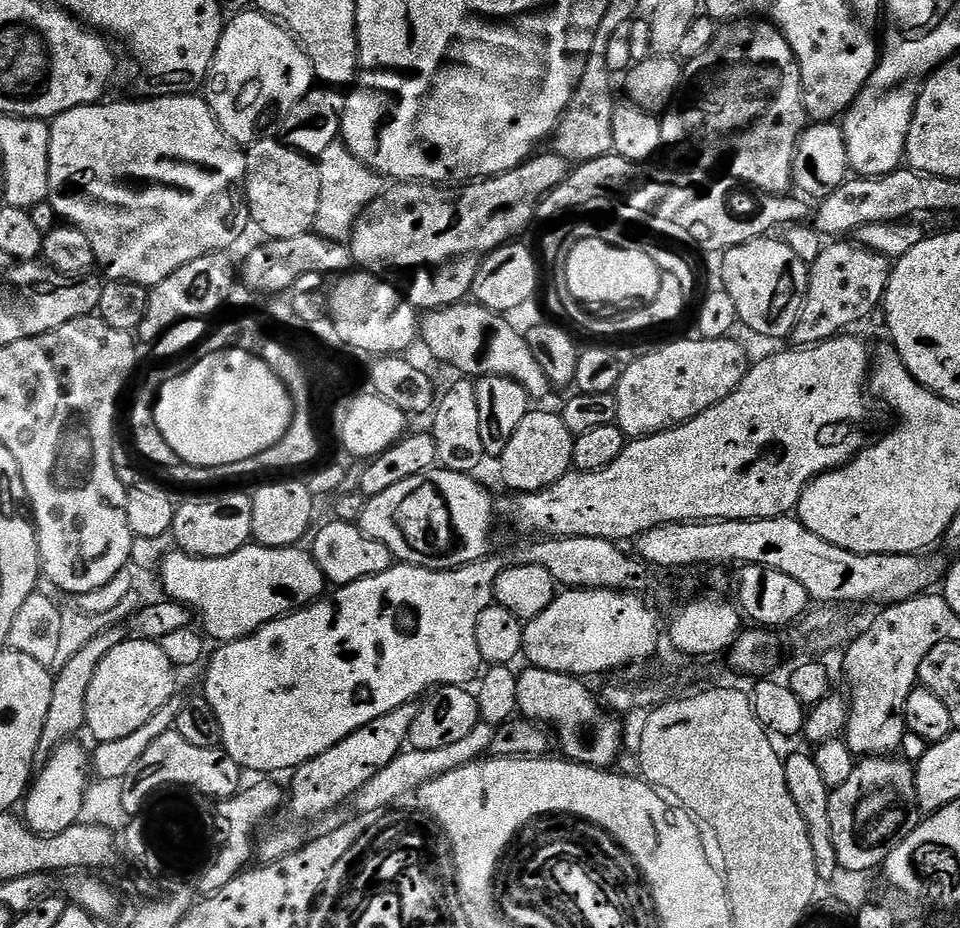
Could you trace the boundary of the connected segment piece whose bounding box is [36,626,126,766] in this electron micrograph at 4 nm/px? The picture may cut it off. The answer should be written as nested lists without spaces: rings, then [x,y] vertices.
[[[108,626],[97,632],[100,633],[90,637],[68,661],[65,659],[59,665],[60,673],[55,673],[50,694],[50,710],[46,710],[46,726],[42,726],[42,738],[36,751],[37,765],[45,764],[52,756],[52,751],[64,741],[73,739],[77,735],[75,732],[85,731],[86,690],[90,686],[90,678],[94,678],[94,670],[98,670],[102,658],[106,658],[106,654],[110,654],[110,650],[126,638],[125,629],[120,626]]]

